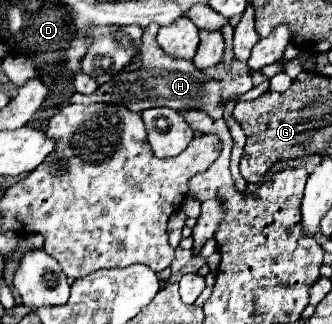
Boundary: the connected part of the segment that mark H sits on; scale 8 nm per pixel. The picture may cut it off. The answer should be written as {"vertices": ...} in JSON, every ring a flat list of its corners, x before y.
{"vertices":[[149,24,149,28,143,30,143,40,139,54,121,70,113,80,107,84,101,84,93,94,73,94,71,102,77,104,93,104,93,102,109,102,109,104,123,104,129,110,141,112,153,106,167,106,167,108,197,108,207,112,211,118,223,116,223,104,221,104,221,84,207,78,201,70,193,66,189,60,175,60,159,48,155,36,159,26]]}

